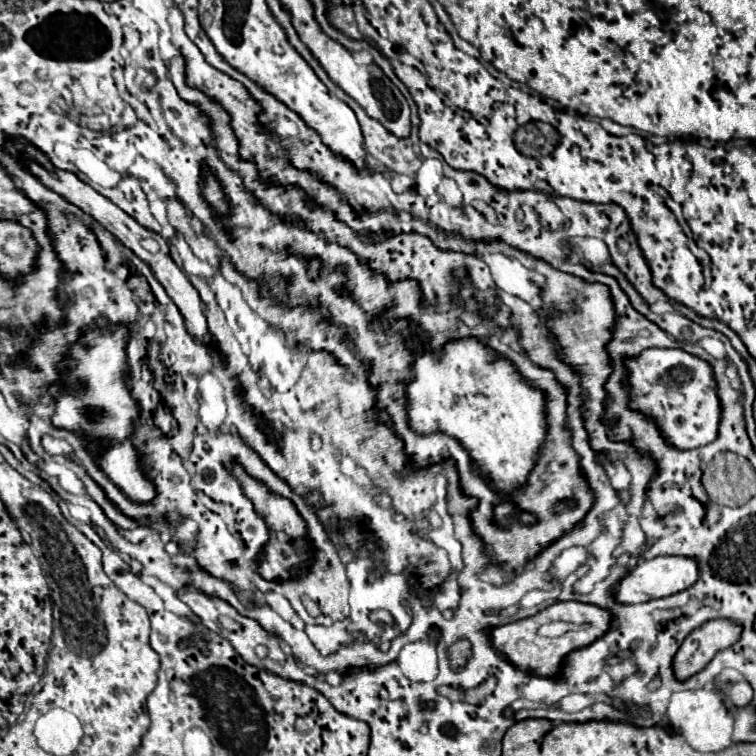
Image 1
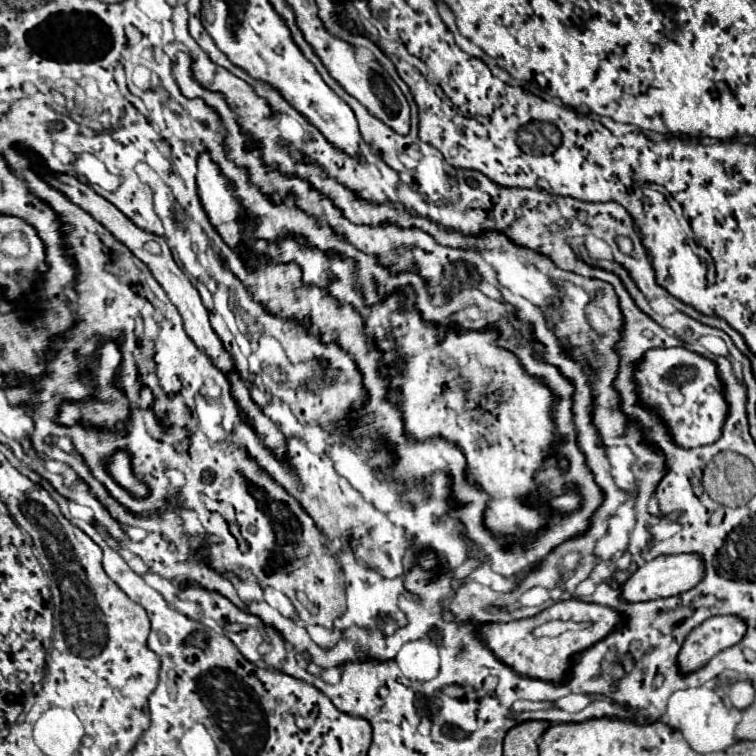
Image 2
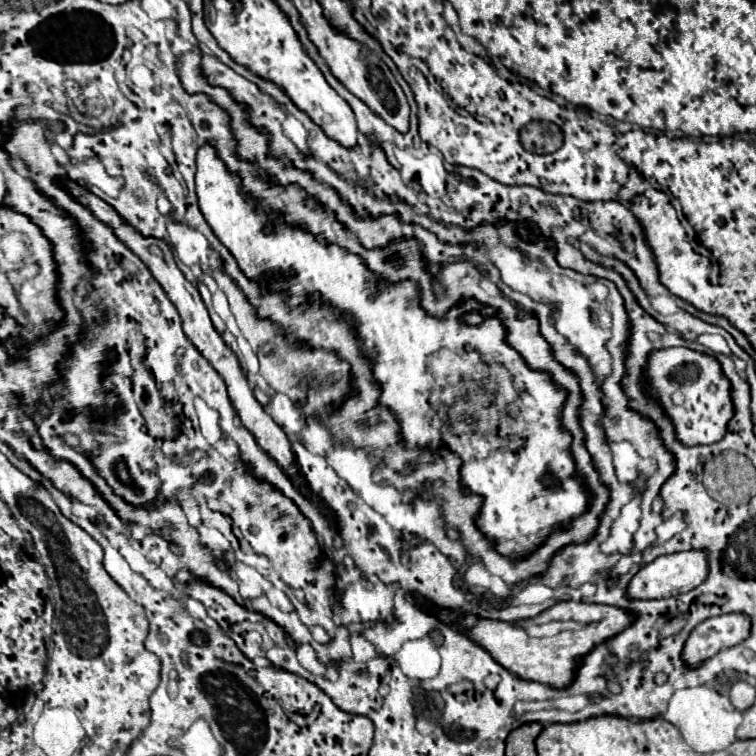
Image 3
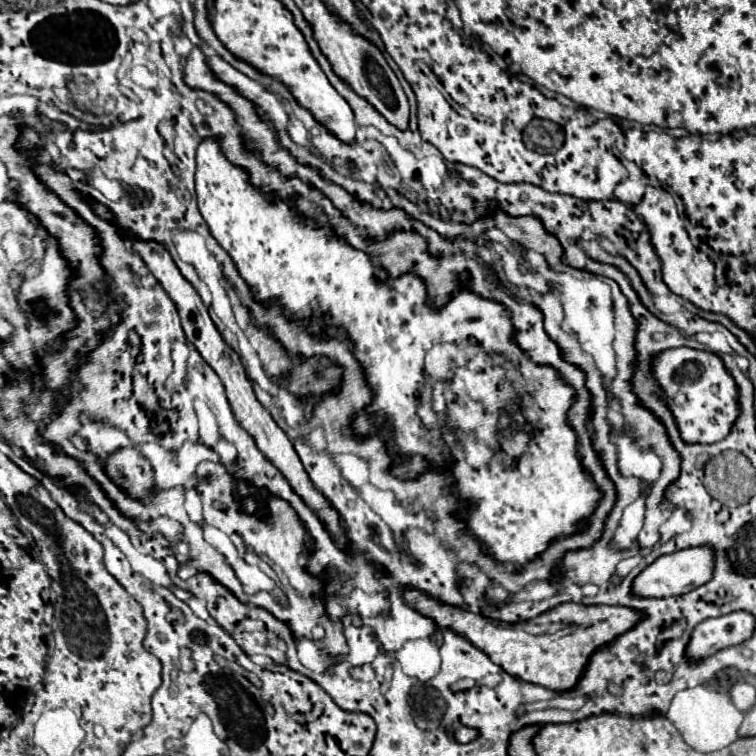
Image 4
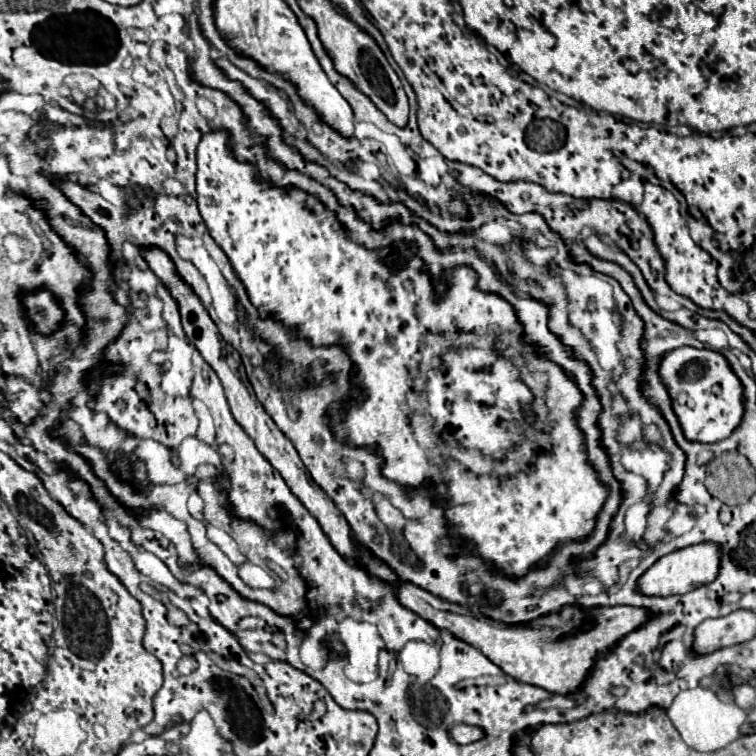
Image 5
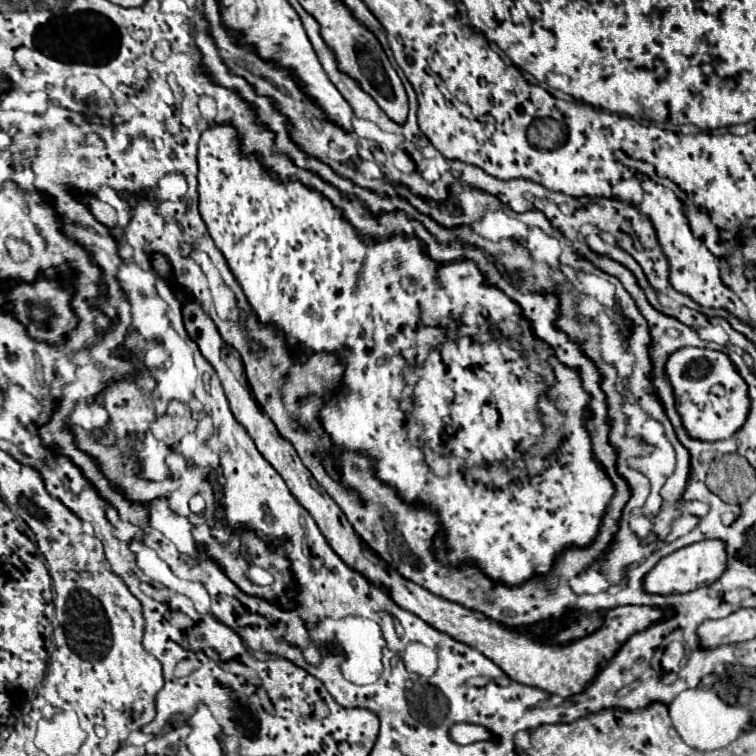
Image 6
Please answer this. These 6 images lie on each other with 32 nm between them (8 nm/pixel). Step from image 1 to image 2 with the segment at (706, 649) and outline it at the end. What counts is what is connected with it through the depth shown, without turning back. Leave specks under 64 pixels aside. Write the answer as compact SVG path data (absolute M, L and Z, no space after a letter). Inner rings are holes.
M714 616L696 626L682 650L680 650L680 670L694 672L702 668L720 650L738 644L746 636L746 622L738 616Z

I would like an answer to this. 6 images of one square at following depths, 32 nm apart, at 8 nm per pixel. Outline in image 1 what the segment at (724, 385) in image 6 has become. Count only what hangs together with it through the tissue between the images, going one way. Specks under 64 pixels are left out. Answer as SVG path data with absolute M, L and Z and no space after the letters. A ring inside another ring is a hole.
M648 348L648 352L642 352L636 360L628 360L626 366L630 372L628 376L630 394L632 394L630 406L650 416L672 446L690 450L690 448L706 446L718 438L718 428L722 420L722 402L718 398L718 384L714 380L714 370L706 360L682 348Z

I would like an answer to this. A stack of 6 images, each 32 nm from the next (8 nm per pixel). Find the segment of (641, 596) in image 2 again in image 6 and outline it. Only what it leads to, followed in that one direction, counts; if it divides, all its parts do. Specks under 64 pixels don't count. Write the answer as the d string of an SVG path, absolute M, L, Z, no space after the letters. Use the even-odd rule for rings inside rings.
M702 540L672 552L670 556L662 558L652 572L644 578L644 590L652 594L676 594L676 592L690 592L700 586L708 586L716 582L726 572L726 544L722 540Z

